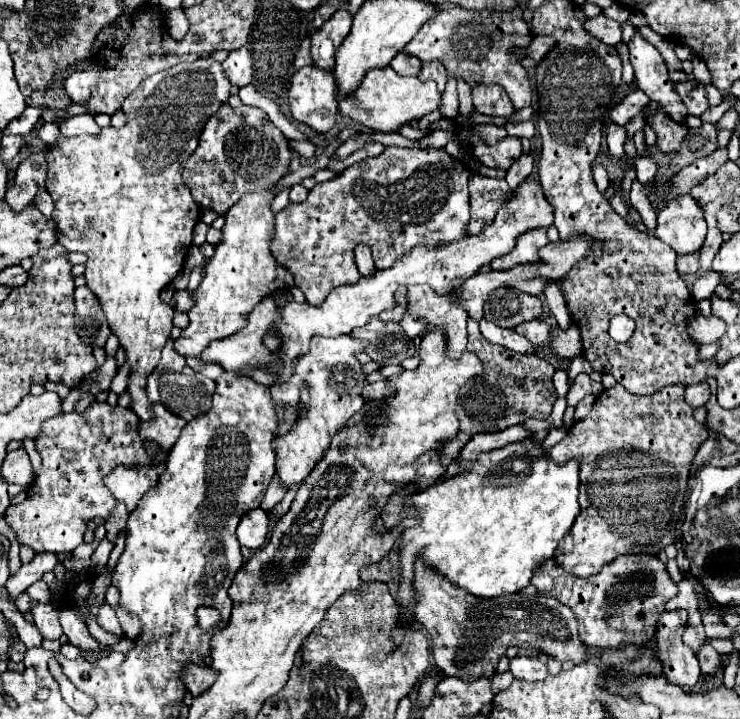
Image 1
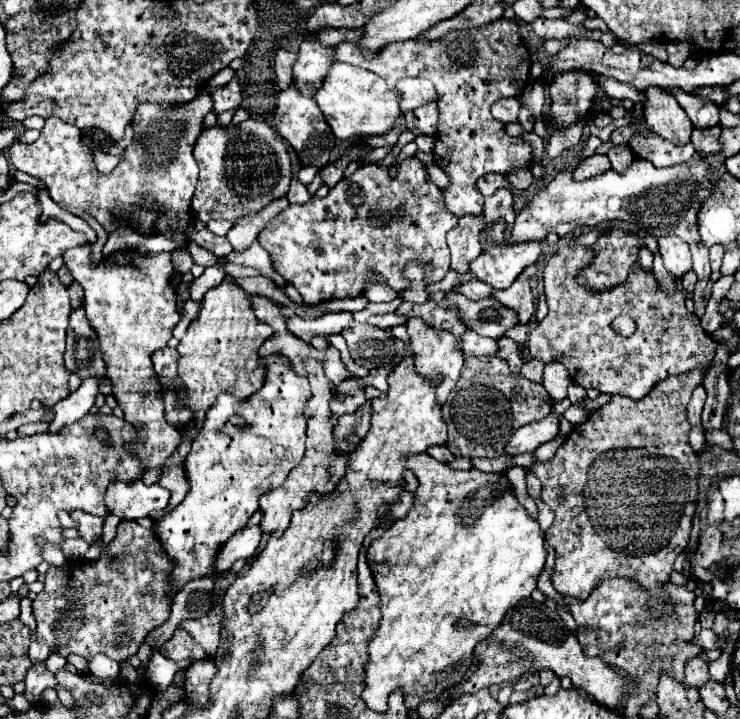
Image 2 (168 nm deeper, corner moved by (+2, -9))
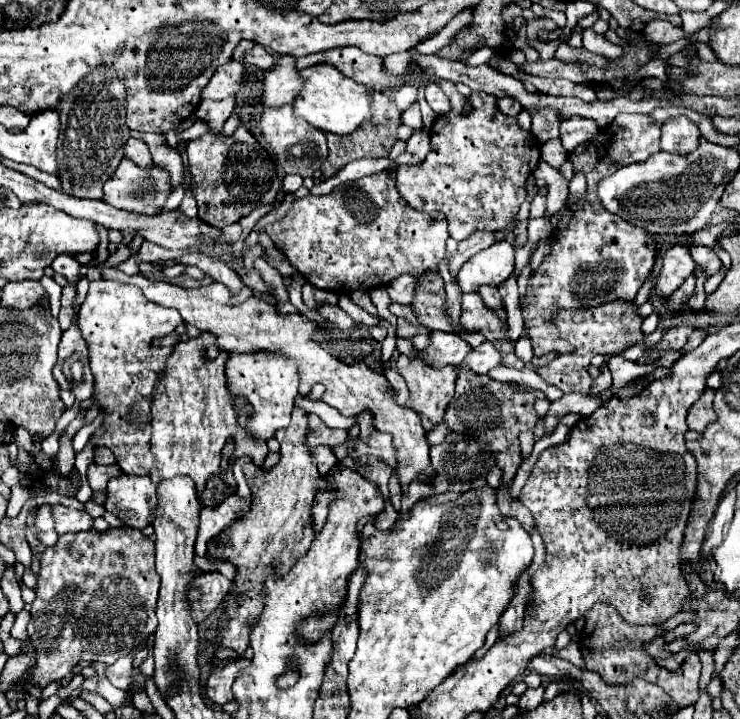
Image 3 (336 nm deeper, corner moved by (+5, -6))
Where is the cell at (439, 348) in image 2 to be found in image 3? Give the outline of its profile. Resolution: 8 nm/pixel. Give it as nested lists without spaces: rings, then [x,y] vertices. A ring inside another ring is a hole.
[[[401,355],[397,359],[397,371],[409,387],[409,401],[405,407],[423,413],[433,425],[439,425],[455,391],[455,365],[435,369],[423,359]]]

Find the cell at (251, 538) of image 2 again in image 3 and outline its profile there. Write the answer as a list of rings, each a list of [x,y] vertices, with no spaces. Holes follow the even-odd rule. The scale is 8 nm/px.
[[[125,527],[107,531],[87,529],[75,535],[61,535],[55,547],[41,555],[41,569],[35,585],[35,601],[31,603],[31,621],[27,625],[33,645],[37,645],[37,669],[29,683],[45,689],[53,681],[61,681],[81,661],[101,661],[113,665],[117,659],[133,653],[157,629],[157,595],[160,577],[155,571],[153,543],[137,529]]]

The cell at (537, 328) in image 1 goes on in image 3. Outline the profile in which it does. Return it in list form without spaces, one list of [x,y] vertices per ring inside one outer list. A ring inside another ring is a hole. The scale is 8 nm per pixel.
[[[485,341],[485,343],[481,343],[479,347],[471,349],[471,353],[461,361],[459,367],[471,369],[473,373],[485,375],[485,373],[489,373],[493,367],[497,367],[497,365],[501,365],[501,355],[499,355],[499,351],[493,347],[493,343]]]

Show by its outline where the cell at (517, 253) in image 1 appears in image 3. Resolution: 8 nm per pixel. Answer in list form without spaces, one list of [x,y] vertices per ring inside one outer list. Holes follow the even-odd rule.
[[[495,241],[489,249],[473,255],[459,271],[459,287],[473,293],[481,285],[501,285],[513,271],[515,249],[507,241]]]

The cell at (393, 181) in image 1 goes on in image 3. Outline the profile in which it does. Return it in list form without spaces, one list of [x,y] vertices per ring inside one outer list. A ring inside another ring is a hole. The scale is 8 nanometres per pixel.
[[[375,173],[351,183],[343,183],[329,195],[307,195],[303,199],[295,199],[291,211],[265,229],[267,235],[271,229],[271,241],[289,259],[293,269],[305,277],[305,281],[335,293],[351,293],[357,289],[371,291],[375,287],[385,287],[405,273],[421,277],[425,271],[437,269],[437,263],[445,257],[445,241],[449,237],[447,221],[407,207],[399,197],[395,181],[389,179],[387,173]]]

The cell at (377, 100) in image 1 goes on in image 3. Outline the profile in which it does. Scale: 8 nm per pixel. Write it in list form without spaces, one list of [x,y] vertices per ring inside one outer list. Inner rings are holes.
[[[315,65],[315,67],[301,69],[299,75],[305,79],[305,83],[293,101],[293,113],[297,113],[297,117],[309,121],[309,125],[313,125],[325,133],[349,135],[361,125],[361,121],[371,117],[371,107],[369,107],[371,95],[367,91],[367,87],[345,77],[335,67]]]

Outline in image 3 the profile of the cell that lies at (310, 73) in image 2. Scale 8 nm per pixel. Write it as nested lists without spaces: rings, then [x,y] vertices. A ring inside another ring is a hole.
[[[283,55],[277,59],[273,69],[265,71],[263,91],[259,95],[263,107],[281,107],[295,101],[297,91],[301,89],[301,77],[297,75],[297,69],[293,69],[293,61],[293,57]]]

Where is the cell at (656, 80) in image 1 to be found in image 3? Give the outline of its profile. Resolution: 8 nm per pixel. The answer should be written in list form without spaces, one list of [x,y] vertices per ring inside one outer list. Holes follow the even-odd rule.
[[[673,117],[663,121],[661,125],[661,149],[675,153],[675,155],[687,155],[697,149],[701,139],[701,133],[695,123],[691,123],[687,117]]]

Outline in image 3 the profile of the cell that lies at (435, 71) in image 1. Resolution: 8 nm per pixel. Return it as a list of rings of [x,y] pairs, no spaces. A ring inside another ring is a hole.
[[[421,129],[407,141],[407,151],[397,157],[397,165],[411,165],[421,163],[429,153],[429,135],[423,135]]]

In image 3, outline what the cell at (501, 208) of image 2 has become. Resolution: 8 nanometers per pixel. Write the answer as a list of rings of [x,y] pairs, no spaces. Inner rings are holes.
[[[475,231],[467,239],[459,241],[459,247],[457,247],[455,255],[449,257],[449,271],[451,271],[453,279],[457,277],[457,271],[461,269],[461,265],[467,259],[471,259],[475,253],[479,253],[481,249],[487,249],[493,243],[495,243],[495,233],[491,233],[491,231]]]

